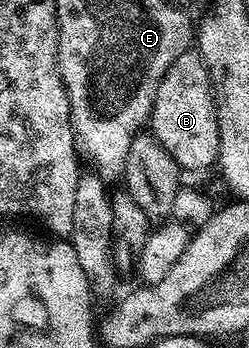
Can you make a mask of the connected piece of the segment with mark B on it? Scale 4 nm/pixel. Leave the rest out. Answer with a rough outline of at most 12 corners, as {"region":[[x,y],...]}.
{"region":[[202,56],[164,73],[149,130],[186,171],[218,162],[218,108]]}

